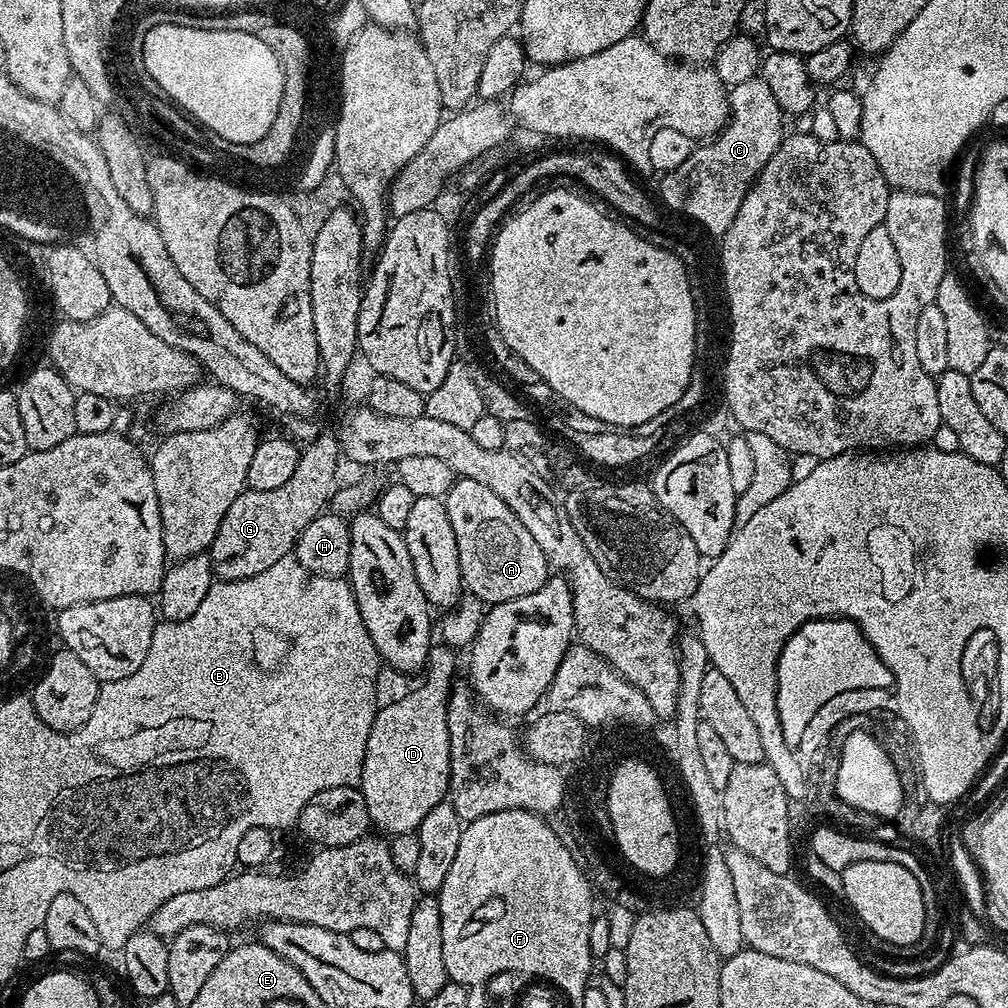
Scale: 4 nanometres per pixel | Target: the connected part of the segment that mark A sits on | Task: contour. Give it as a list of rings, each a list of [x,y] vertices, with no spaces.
[[[456,478],[443,502],[454,528],[463,587],[477,600],[488,606],[510,602],[510,598],[534,594],[547,582],[550,565],[546,554],[542,554],[542,546],[534,542],[530,530],[518,522],[518,514],[494,490],[473,480]]]

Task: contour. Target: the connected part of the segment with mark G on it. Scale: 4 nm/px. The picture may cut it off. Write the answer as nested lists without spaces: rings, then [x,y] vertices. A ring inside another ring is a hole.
[[[333,431],[324,432],[301,449],[297,469],[285,485],[273,490],[247,488],[234,498],[208,551],[213,575],[219,581],[254,577],[291,555],[308,524],[331,503],[338,489],[335,478],[339,460],[342,460],[339,437]]]

